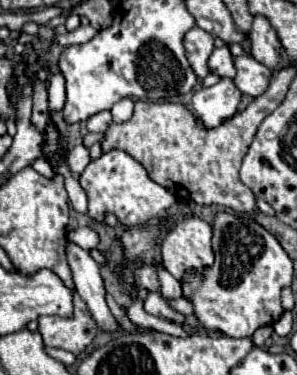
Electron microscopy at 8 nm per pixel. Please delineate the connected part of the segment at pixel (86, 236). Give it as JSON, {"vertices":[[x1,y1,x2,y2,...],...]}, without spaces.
{"vertices":[[89,226,73,228,73,230,69,232,69,238,71,238,69,242,73,242,73,244,81,246,83,250,93,250,93,248,97,246,97,242,99,242,97,232,95,232,93,228,89,228]]}

